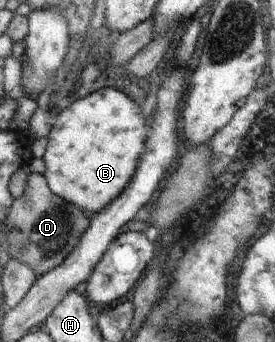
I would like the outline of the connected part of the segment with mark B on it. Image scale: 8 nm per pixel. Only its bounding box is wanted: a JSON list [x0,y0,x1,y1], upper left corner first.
[43,87,144,212]

